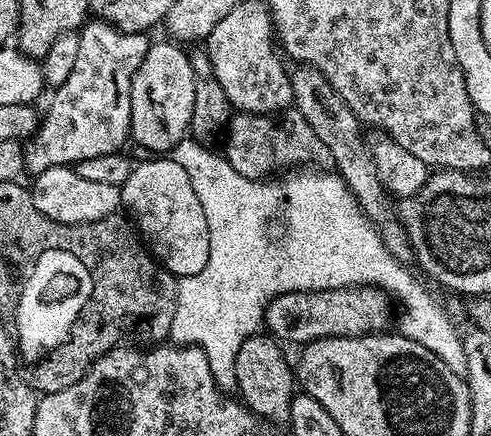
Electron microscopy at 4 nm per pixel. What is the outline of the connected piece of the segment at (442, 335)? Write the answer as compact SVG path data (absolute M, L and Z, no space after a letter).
M207 144L192 145L188 155L177 154L175 161L178 167L186 171L186 175L190 175L194 195L198 195L198 203L202 203L202 215L206 215L206 227L210 231L210 259L206 259L206 267L202 267L198 275L179 278L170 337L175 344L197 345L203 351L210 363L214 383L221 391L235 390L236 376L232 370L232 360L238 359L238 347L242 347L248 337L261 332L264 308L279 293L351 289L362 285L382 289L395 300L397 297L408 308L406 335L446 363L450 371L466 374L464 341L456 334L447 313L408 274L407 266L393 263L391 258L386 257L384 244L375 232L368 233L370 222L361 213L352 192L344 186L339 175L332 171L296 171L283 179L251 181L238 175L238 171L227 168L218 157L216 161L215 155L208 153Z

